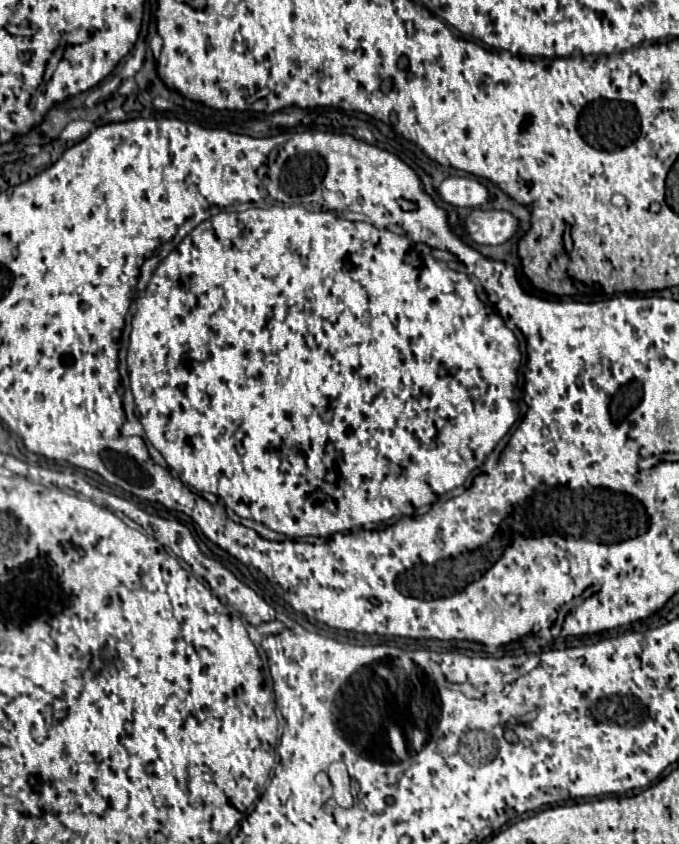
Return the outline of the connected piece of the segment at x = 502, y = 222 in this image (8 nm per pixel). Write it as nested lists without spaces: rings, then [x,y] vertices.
[[[473,209],[463,219],[463,229],[473,243],[499,245],[517,231],[517,219],[507,211]]]

